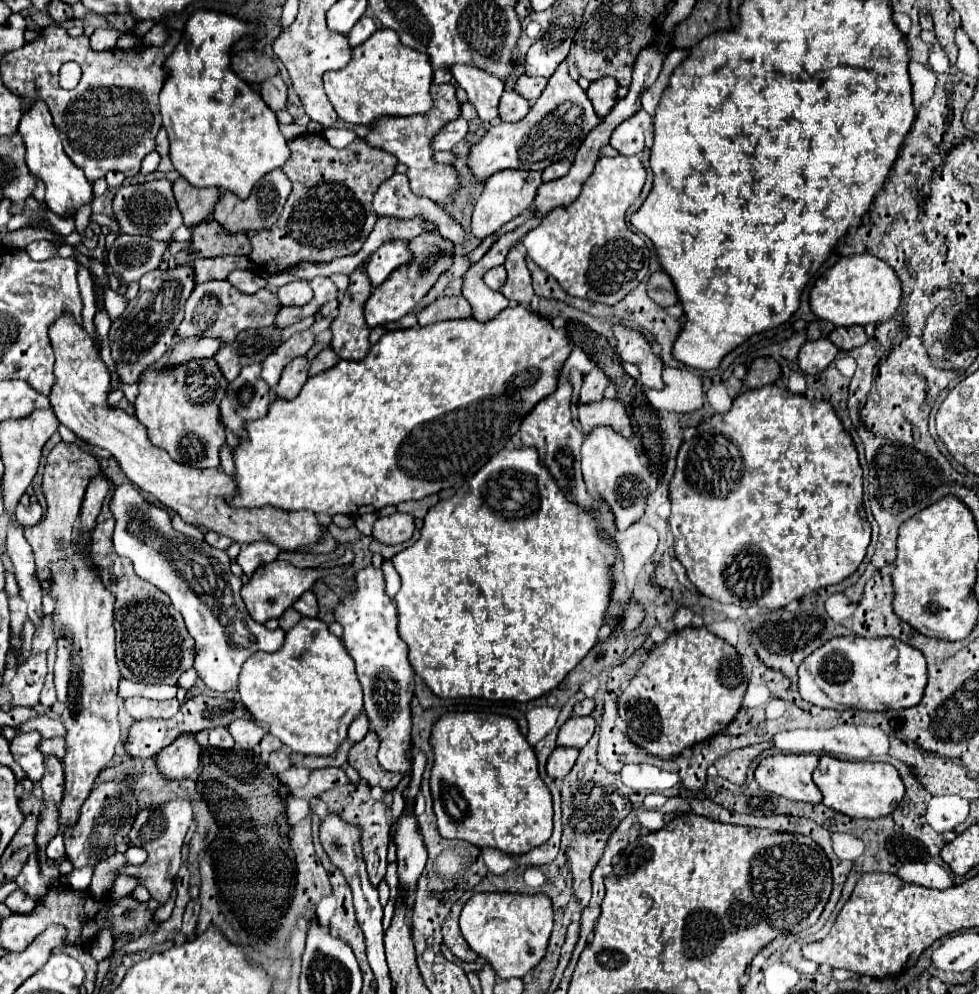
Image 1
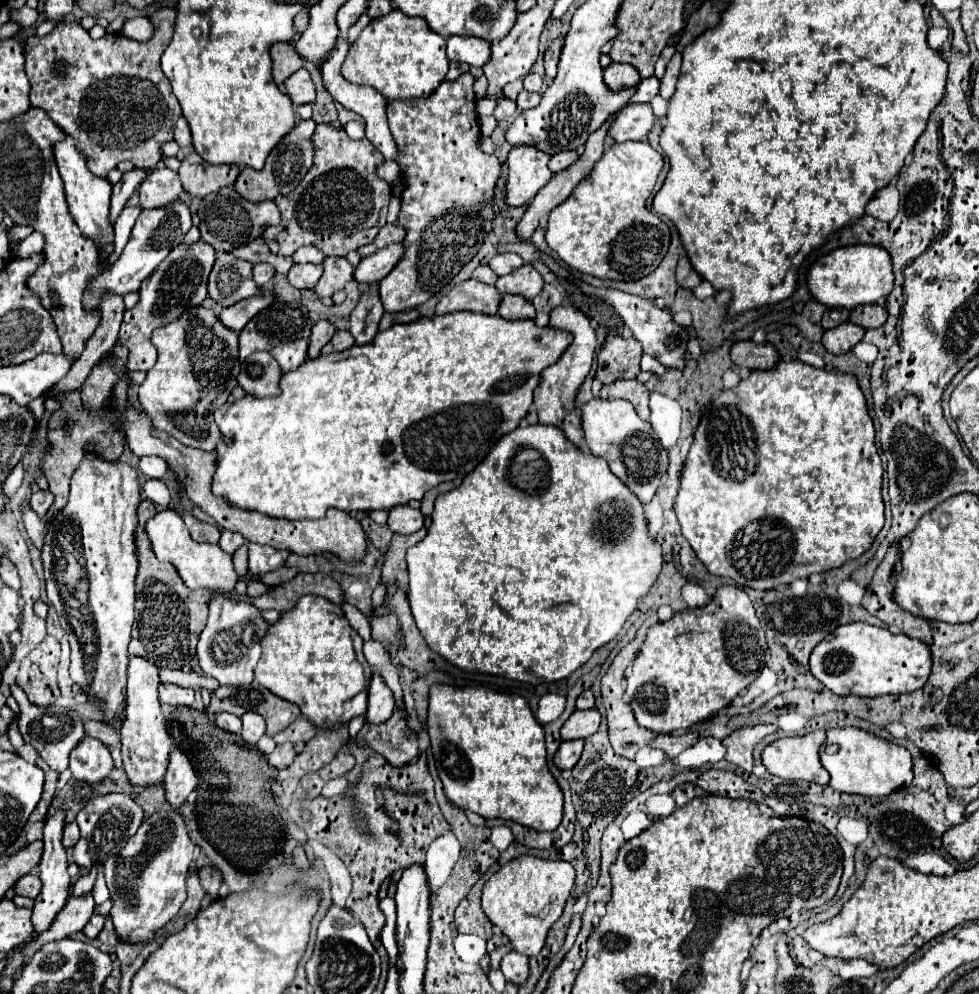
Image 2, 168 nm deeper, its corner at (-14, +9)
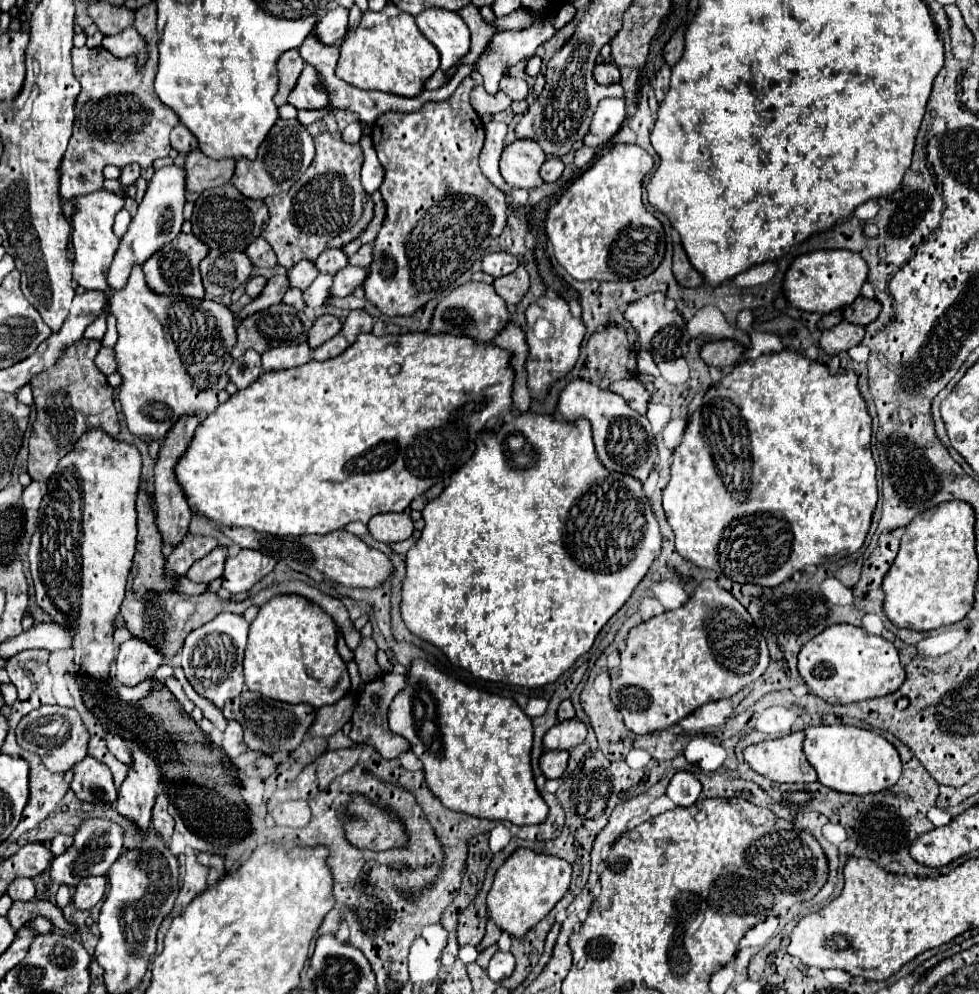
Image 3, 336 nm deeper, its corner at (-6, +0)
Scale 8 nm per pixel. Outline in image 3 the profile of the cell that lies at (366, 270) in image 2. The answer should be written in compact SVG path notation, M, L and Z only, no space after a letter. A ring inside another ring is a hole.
M346 265L338 273L334 273L334 281L332 281L332 287L330 287L330 297L346 297L346 295L354 293L354 289L360 287L364 279L366 279L366 271L362 267Z

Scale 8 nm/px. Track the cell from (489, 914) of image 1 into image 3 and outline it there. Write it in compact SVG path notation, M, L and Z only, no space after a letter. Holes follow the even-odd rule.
M522 847L516 849L496 871L494 885L488 893L490 917L500 929L508 931L512 937L522 937L540 919L544 919L552 911L552 907L564 897L570 885L570 873L572 865L566 859Z

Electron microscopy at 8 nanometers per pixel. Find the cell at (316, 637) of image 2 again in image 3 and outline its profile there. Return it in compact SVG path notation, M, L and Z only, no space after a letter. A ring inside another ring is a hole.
M276 595L266 601L250 625L244 657L246 687L278 701L306 701L316 709L336 703L350 689L346 663L336 651L336 623L302 595Z

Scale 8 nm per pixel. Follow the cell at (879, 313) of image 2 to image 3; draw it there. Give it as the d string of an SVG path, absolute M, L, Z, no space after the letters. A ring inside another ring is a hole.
M860 295L854 303L844 307L844 319L856 325L868 325L878 317L880 307L882 305L876 299L866 299L864 295Z

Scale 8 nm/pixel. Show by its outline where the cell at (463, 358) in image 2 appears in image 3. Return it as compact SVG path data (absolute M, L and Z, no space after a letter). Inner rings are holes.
M362 333L354 345L350 345L344 353L328 361L308 361L298 365L298 369L278 369L264 371L250 387L236 391L228 401L220 403L214 413L210 413L196 429L188 449L178 459L174 467L174 475L182 491L186 493L188 505L194 507L200 515L210 517L218 525L234 525L234 527L250 527L260 533L270 535L324 535L336 529L342 529L350 521L368 523L370 517L388 511L404 511L414 497L426 493L434 483L448 481L450 475L460 469L470 455L474 453L476 437L482 429L486 429L490 419L500 419L502 413L510 411L512 397L510 389L514 385L514 377L510 377L510 353L500 351L496 345L474 345L468 337L454 337L444 333L404 333L404 335L386 335L376 337L372 333Z

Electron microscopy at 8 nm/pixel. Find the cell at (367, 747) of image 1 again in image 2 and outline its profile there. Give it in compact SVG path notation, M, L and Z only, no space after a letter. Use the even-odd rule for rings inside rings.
M398 708L384 724L364 724L356 740L360 748L366 746L372 752L384 756L386 762L394 768L410 764L420 754L418 738L408 728L406 714L398 712Z

